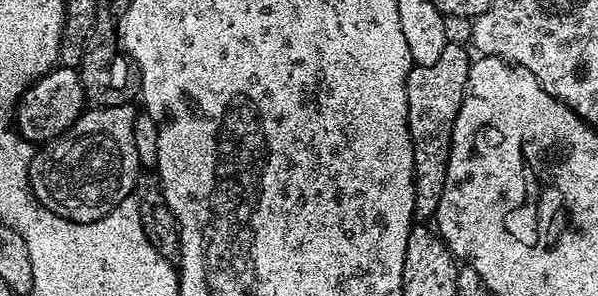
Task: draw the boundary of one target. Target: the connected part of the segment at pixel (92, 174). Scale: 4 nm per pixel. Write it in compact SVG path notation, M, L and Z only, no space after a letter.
M134 104L126 105L100 105L88 108L65 131L54 141L46 142L36 152L35 158L31 160L31 185L37 185L35 197L47 208L57 215L61 215L70 221L76 221L82 225L93 223L109 211L115 210L123 200L132 196L135 192L135 179L141 172L137 147L133 147L133 123L137 116Z

